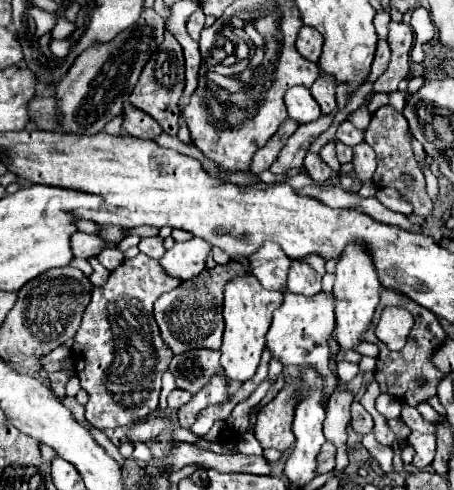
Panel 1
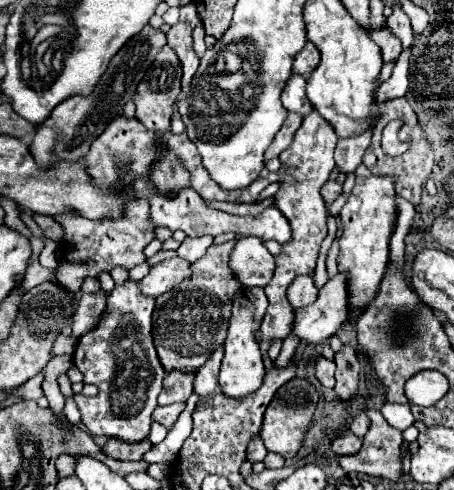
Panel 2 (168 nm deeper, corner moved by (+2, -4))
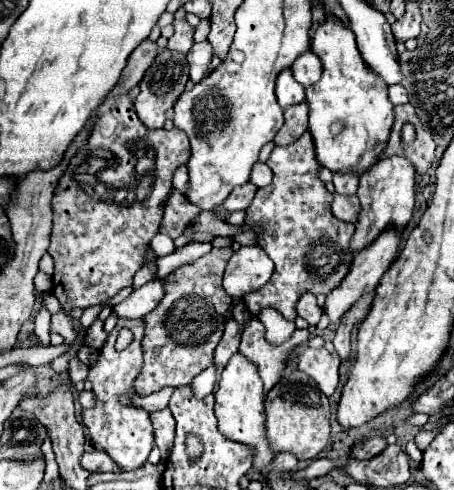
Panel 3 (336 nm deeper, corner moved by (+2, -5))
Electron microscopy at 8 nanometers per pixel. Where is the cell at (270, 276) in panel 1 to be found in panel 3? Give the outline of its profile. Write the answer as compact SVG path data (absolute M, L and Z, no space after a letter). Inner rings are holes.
M240 247L226 265L224 289L230 297L240 299L254 289L260 289L274 273L272 259L258 247Z

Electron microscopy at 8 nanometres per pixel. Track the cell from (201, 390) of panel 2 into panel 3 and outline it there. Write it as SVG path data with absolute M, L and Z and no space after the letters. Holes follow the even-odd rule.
M230 317L226 323L226 329L224 329L224 335L220 339L220 345L216 347L216 353L214 353L216 365L226 365L230 361L234 351L238 351L240 335L242 335L242 325Z

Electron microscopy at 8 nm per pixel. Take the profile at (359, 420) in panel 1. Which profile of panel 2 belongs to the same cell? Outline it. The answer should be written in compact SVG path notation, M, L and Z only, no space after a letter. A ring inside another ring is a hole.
M360 412L360 414L356 414L354 418L352 418L352 424L350 424L350 432L354 434L354 436L364 436L366 432L368 432L368 426L370 426L370 420L368 420L368 416L364 414L364 412Z

